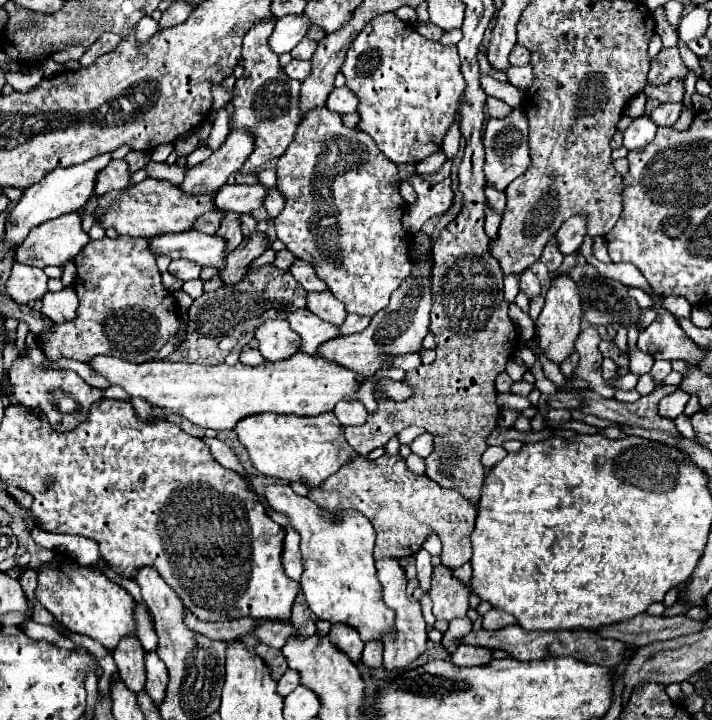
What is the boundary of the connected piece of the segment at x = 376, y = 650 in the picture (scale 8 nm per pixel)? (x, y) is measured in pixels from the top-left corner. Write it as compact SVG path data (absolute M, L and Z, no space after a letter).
M365 642L361 660L369 668L379 668L383 664L383 642Z

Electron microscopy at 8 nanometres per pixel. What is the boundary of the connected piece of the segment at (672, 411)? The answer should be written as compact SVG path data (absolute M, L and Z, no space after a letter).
M677 388L673 394L665 396L659 402L659 414L665 418L677 418L679 414L683 414L683 408L687 402L689 402L689 394L683 392L681 388Z

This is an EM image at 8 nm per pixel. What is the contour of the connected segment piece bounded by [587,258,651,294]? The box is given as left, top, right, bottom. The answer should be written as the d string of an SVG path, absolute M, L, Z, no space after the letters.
M589 258L587 262L593 264L593 266L599 270L599 274L605 276L605 278L619 280L619 282L625 284L625 286L637 286L637 288L645 290L647 294L651 292L651 286L649 286L647 280L643 278L643 274L639 274L639 268L637 268L637 266L631 266L631 264L615 264L615 262L611 262L611 264L601 264L601 262L597 262L595 258Z

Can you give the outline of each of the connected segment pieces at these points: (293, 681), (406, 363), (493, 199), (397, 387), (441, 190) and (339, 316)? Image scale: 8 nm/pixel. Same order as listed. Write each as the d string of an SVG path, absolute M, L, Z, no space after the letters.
M287 670L287 672L283 674L283 678L279 680L277 692L279 692L281 696L287 696L287 694L293 692L297 686L299 686L299 672L297 672L297 670Z
M417 352L417 354L407 354L407 356L403 356L403 358L391 358L391 366L393 366L393 368L401 368L401 370L405 370L405 372L415 370L415 368L419 368L421 364L423 364L421 352Z
M485 186L485 196L487 196L487 202L491 202L491 206L495 206L495 210L499 210L499 214L503 216L505 194L499 194L499 192L495 190L495 186Z
M389 378L379 380L377 390L385 390L387 396L393 398L393 400L405 400L405 398L413 396L413 392L403 382L395 382L395 380L389 380Z
M413 174L409 178L409 184L417 190L417 202L407 208L403 216L403 228L411 234L419 232L423 222L431 216L445 214L453 204L453 190L451 190L451 178L447 178L438 185L425 182L419 174Z
M329 290L307 292L307 310L311 310L321 320L331 322L335 326L341 326L347 316L345 306Z

